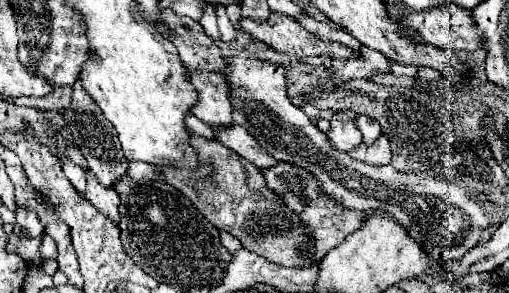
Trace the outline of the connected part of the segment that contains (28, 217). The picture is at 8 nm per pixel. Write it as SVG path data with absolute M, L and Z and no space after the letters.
M24 207L24 209L20 209L16 213L16 221L28 233L28 237L36 237L36 235L40 235L44 231L44 225L40 223L38 215L32 209L28 209L28 207Z

